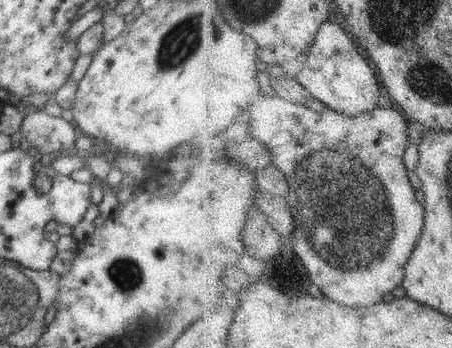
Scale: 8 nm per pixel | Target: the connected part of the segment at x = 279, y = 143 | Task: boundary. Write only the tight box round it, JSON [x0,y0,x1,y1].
[244,92,428,307]

